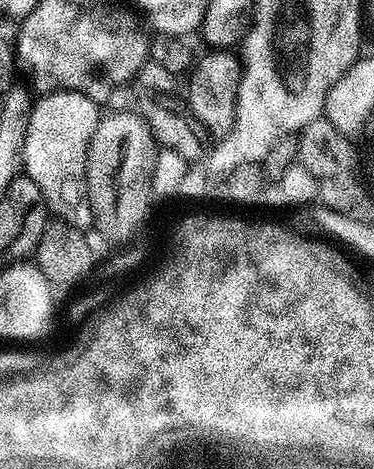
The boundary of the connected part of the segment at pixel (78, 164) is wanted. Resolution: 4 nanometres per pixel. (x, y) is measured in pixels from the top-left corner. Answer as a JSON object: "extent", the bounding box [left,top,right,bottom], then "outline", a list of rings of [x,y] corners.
{"extent":[22,92,100,230],"outline":[[[48,92],[41,97],[42,100],[33,105],[28,118],[28,128],[22,146],[22,168],[24,175],[36,186],[40,186],[40,194],[44,198],[47,209],[54,212],[63,224],[70,224],[79,230],[94,228],[94,215],[90,205],[90,195],[86,185],[86,155],[92,134],[96,130],[100,119],[99,105],[78,92]]]}

